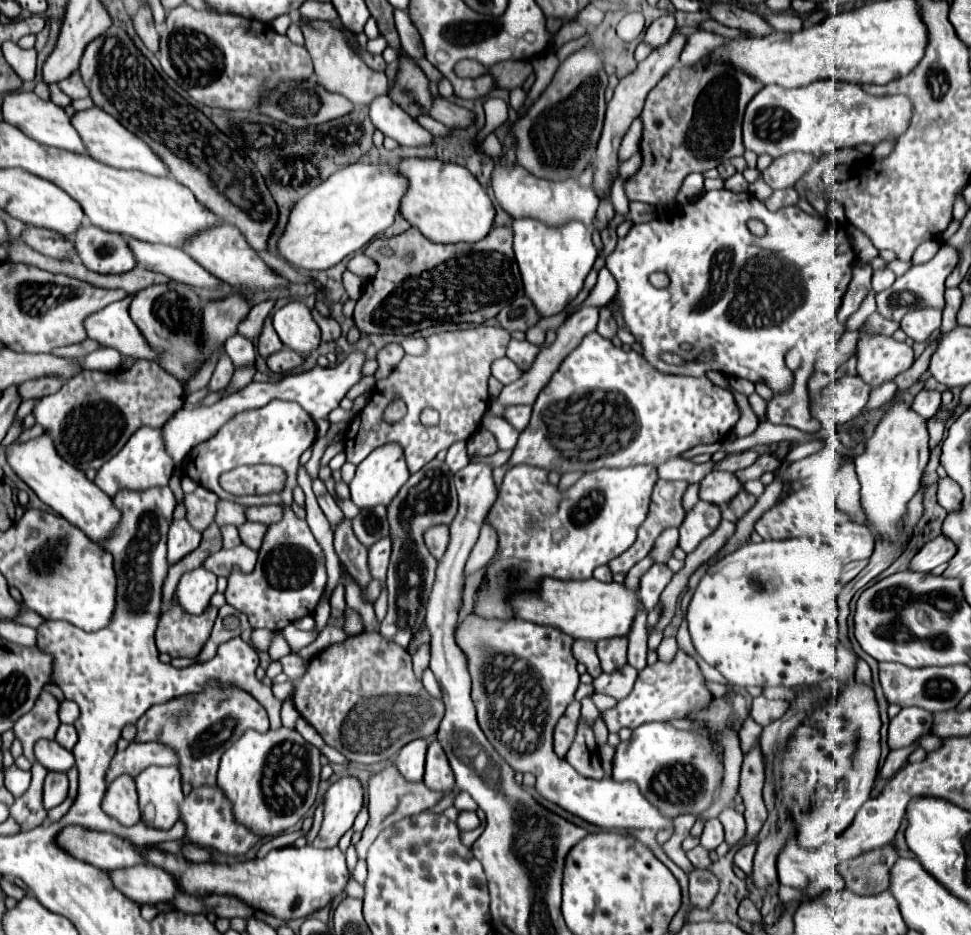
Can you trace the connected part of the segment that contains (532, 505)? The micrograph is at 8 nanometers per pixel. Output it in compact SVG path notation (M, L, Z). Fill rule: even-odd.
M654 465L626 469L598 469L584 473L570 489L560 491L548 483L548 473L538 467L510 469L492 505L488 519L498 531L500 553L488 567L484 589L476 597L474 613L482 617L512 619L508 597L512 591L534 591L538 579L588 579L592 571L622 555L646 519L650 495L658 481Z

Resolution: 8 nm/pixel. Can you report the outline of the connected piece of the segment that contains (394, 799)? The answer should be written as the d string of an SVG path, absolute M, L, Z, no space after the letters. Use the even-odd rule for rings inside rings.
M388 765L386 769L382 769L380 773L376 773L370 783L368 783L368 795L370 795L370 803L368 803L368 811L370 811L370 821L366 825L366 829L362 831L362 839L354 845L358 859L366 859L368 847L374 843L374 839L378 837L378 833L386 827L392 825L394 821L400 821L402 817L410 817L416 813L422 813L430 807L434 807L444 795L426 789L424 783L408 783L396 769L396 765Z

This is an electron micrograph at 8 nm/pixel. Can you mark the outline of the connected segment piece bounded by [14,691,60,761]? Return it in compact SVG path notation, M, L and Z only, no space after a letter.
M42 693L36 705L16 721L14 733L24 745L24 757L28 761L36 761L32 747L38 739L54 739L58 729L58 701L50 693Z

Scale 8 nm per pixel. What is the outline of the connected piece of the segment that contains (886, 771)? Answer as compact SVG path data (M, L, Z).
M914 743L914 745L910 745L910 747L904 747L904 749L894 749L894 751L890 751L890 755L888 755L888 759L886 759L886 763L884 763L882 771L880 771L880 777L882 777L882 779L890 779L890 777L906 763L908 755L910 755L914 749L918 749L918 743Z

